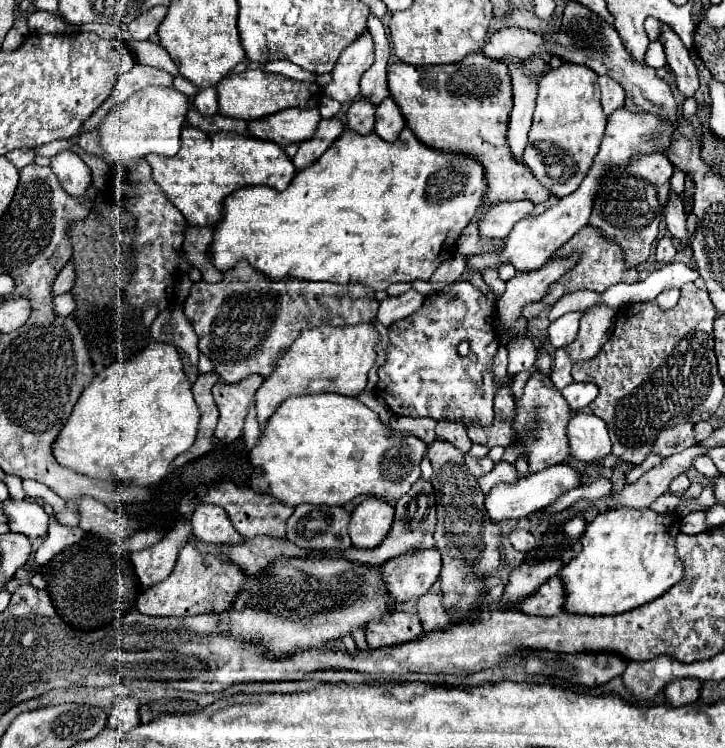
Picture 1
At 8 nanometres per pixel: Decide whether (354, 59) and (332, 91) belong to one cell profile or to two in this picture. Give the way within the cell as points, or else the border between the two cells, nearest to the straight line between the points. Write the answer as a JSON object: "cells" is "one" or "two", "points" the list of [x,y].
{"cells":"one","points":[[349,70],[340,78],[336,88]]}

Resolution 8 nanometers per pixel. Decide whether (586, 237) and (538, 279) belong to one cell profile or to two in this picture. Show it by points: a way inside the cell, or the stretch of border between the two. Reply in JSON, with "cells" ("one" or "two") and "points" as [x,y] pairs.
{"cells":"two","points":[[551,258],[557,259],[572,253],[580,254],[580,260],[571,270],[562,275],[558,283]]}

